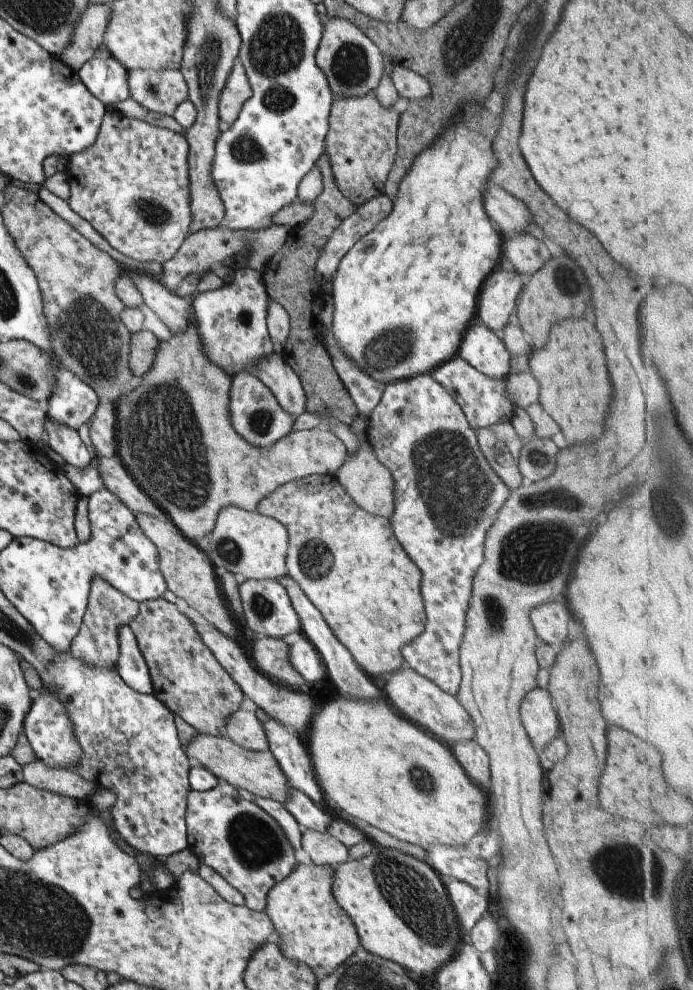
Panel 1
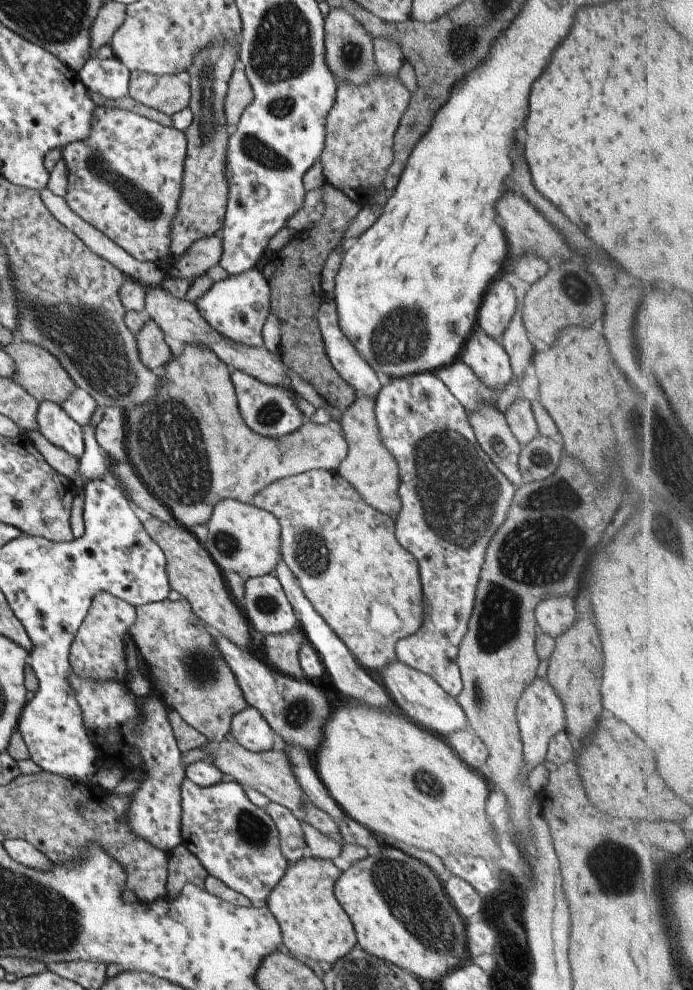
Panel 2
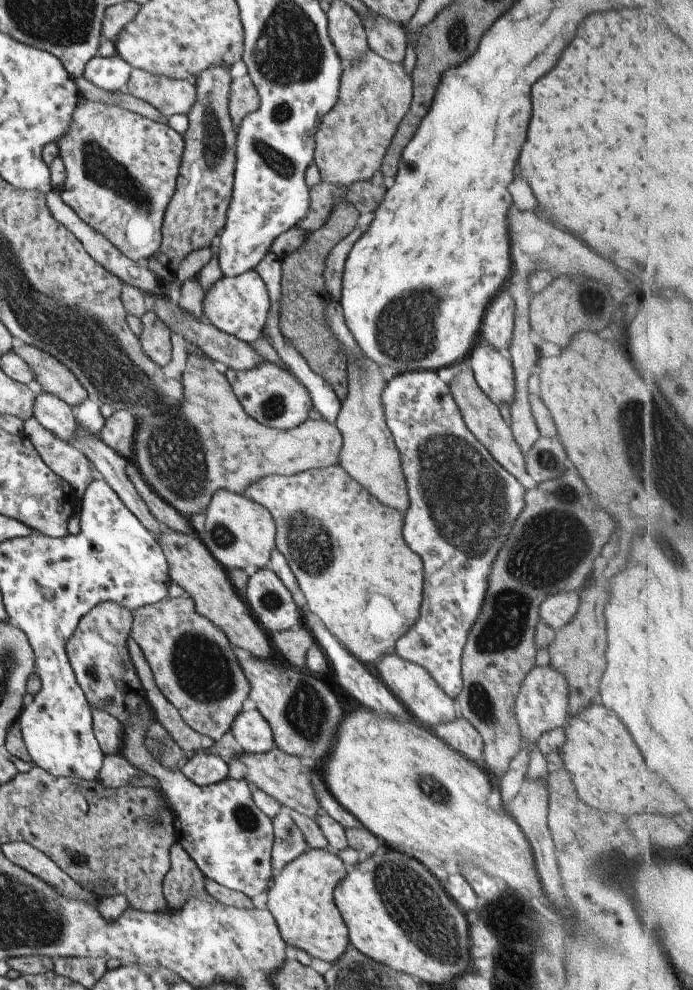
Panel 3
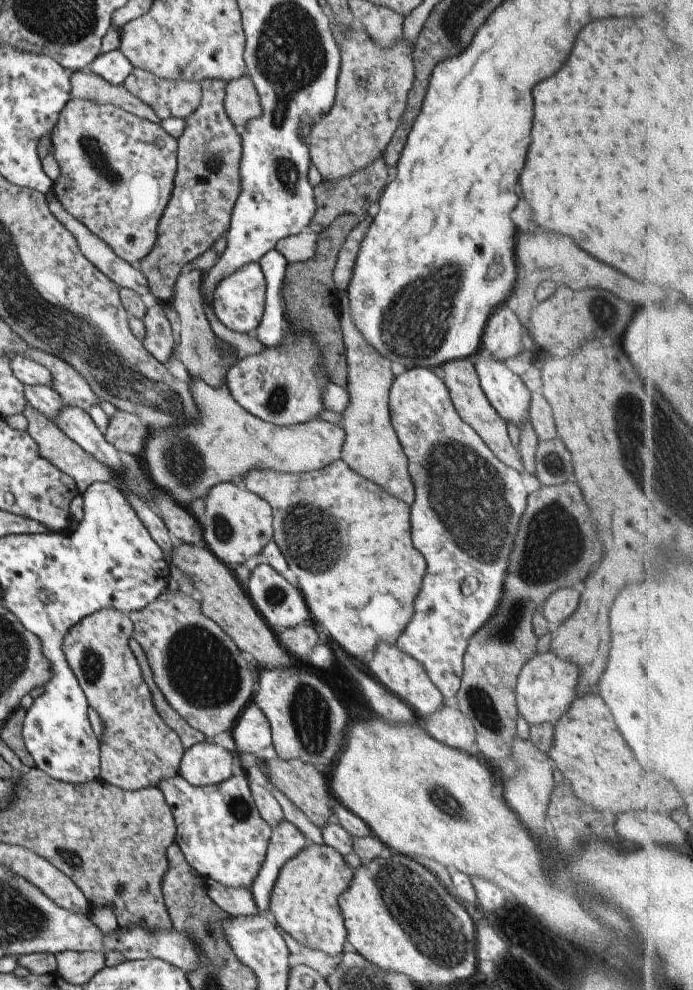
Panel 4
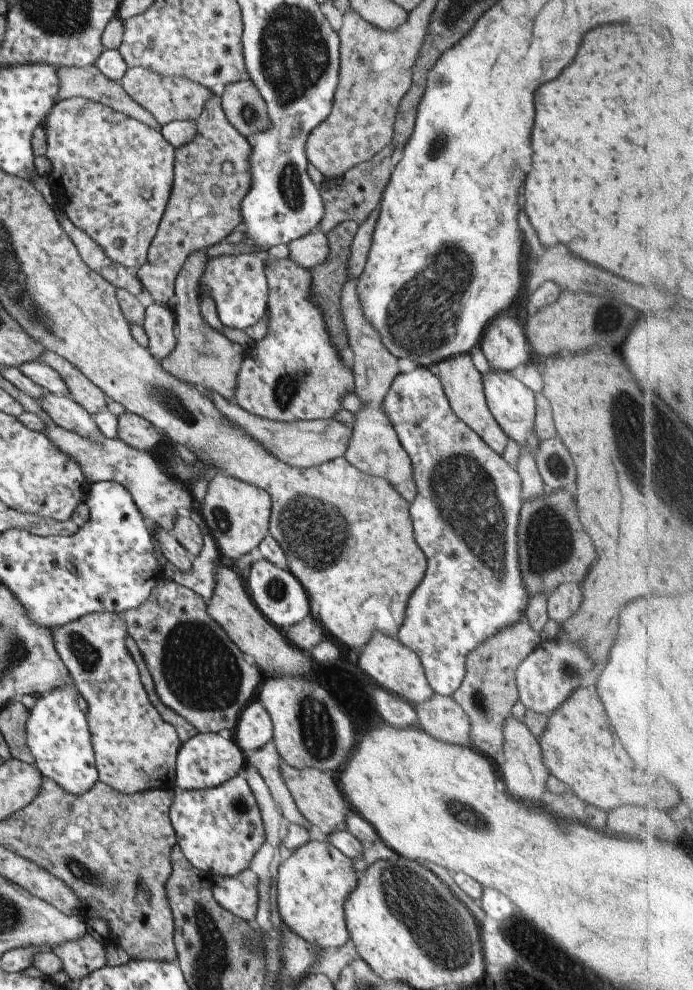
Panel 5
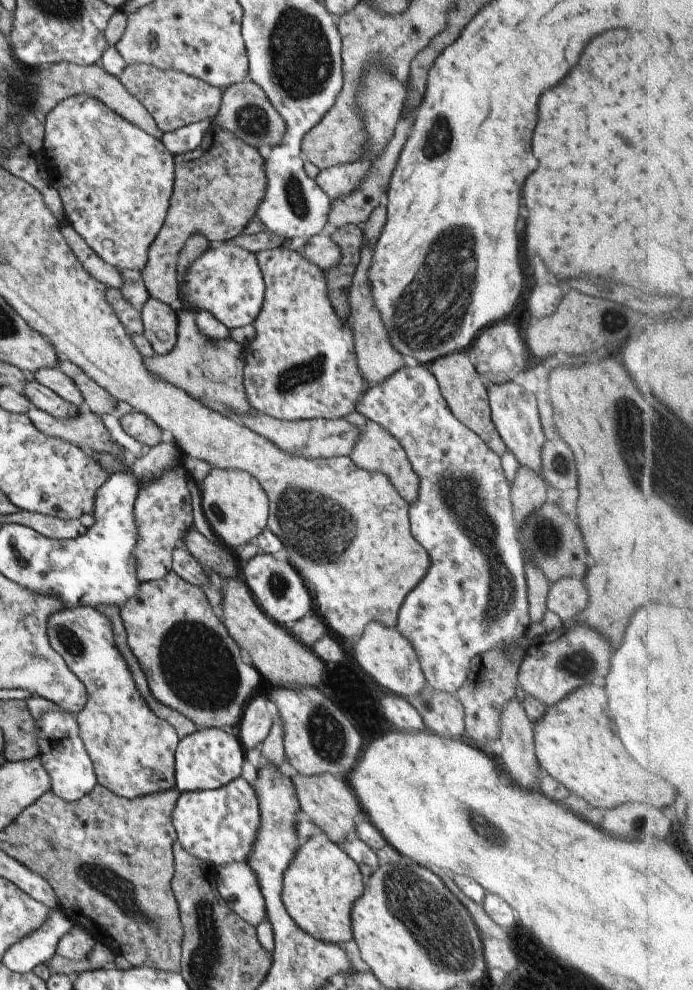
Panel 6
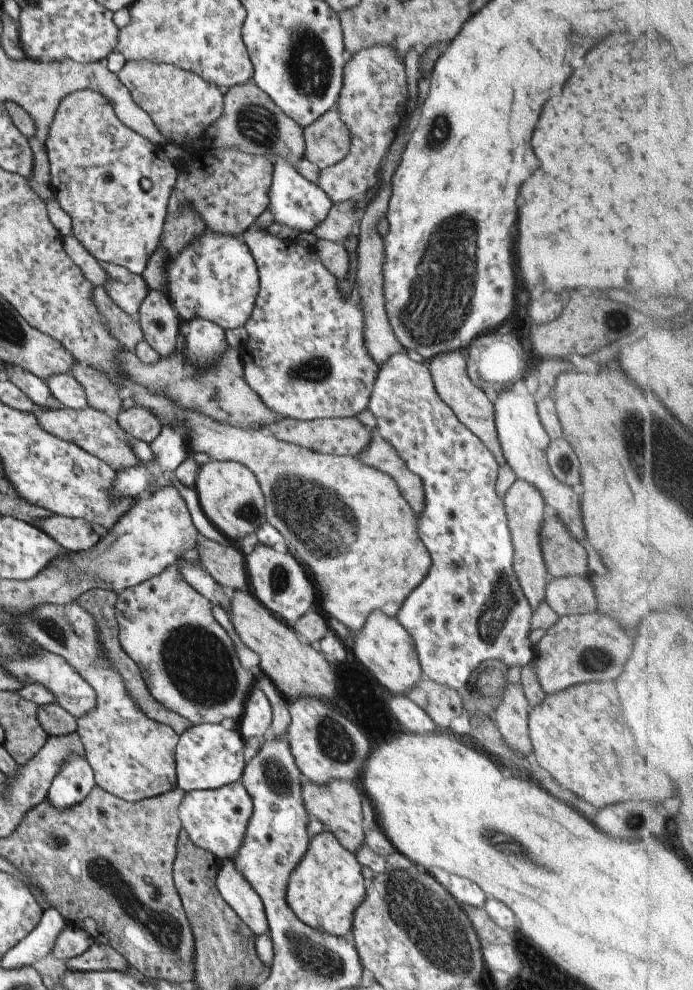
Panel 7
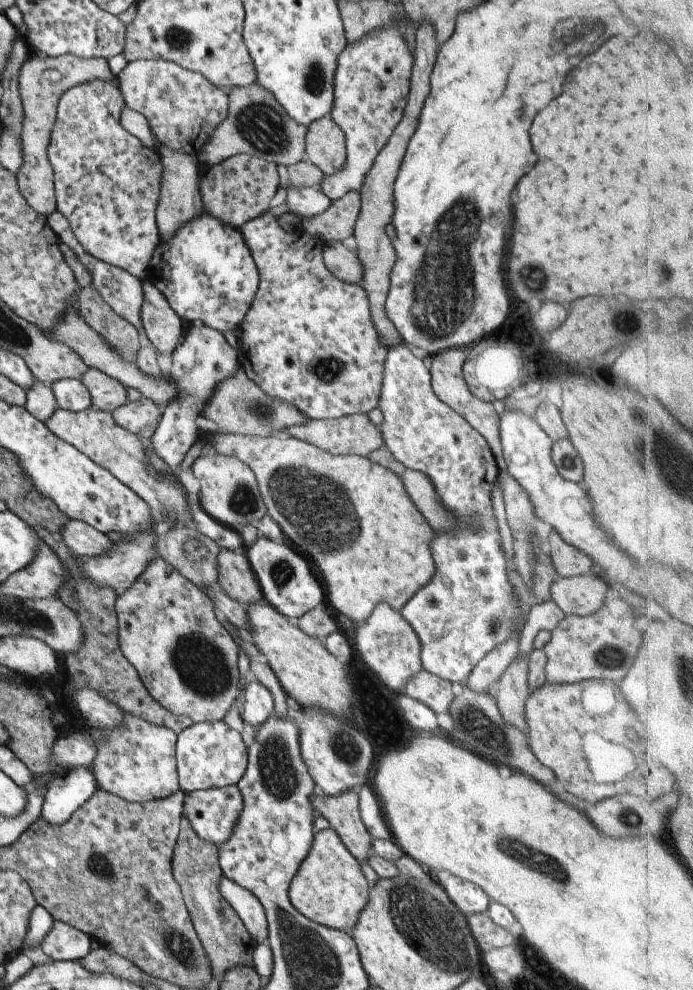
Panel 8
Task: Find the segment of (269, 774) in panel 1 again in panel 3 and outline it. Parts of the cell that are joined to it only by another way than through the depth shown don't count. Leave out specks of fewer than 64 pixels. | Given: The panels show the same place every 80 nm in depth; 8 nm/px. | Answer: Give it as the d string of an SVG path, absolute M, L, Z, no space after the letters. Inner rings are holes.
M276 748L264 753L243 752L238 758L246 766L244 778L248 784L253 783L260 791L280 802L281 806L316 820L321 808L312 787L311 776L314 773L312 769L301 764L299 757L285 754Z

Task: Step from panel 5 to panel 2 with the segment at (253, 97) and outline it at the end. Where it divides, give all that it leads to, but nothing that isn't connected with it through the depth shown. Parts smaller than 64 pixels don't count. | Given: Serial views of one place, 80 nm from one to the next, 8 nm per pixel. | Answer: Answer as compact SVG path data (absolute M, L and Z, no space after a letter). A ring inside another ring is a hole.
M232 69L226 97L224 98L224 115L227 127L232 129L237 124L243 109L253 102L253 93L244 71Z

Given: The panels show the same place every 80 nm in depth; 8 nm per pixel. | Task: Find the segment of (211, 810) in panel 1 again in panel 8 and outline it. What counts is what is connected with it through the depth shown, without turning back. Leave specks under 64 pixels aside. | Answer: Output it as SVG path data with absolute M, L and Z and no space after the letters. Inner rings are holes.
M235 785L189 791L182 800L182 812L195 834L215 846L227 840L241 807Z

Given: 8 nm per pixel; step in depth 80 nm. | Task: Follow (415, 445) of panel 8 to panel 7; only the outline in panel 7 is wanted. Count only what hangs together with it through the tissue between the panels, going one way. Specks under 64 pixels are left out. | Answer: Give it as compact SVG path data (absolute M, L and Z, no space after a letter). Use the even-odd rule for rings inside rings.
M405 350L391 355L390 359L387 359L386 363L378 368L374 387L371 391L366 409L375 417L375 432L384 441L387 441L391 445L391 448L396 450L399 458L402 458L405 466L409 469L409 472L419 476L422 482L424 507L417 513L418 524L416 527L418 528L419 538L421 538L423 546L425 546L429 553L430 567L425 578L406 596L395 617L397 622L414 640L417 652L419 652L418 661L423 676L456 691L457 688L465 686L474 668L484 660L501 659L508 668L513 665L522 666L533 654L533 646L529 643L529 639L527 639L530 630L529 625L532 608L529 606L527 600L525 600L521 587L511 568L513 549L506 521L507 517L504 511L503 499L499 500L495 496L495 488L493 487L495 477L497 476L497 468L499 467L494 456L487 450L482 440L479 440L478 436L475 436L466 426L463 426L452 413L452 410L437 396L426 363L419 363L409 359Z

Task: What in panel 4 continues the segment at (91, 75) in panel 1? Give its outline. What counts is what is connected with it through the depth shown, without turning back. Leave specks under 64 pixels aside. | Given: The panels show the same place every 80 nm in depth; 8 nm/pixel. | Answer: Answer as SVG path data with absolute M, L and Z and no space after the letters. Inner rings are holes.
M117 48L106 53L100 52L87 68L89 72L100 76L105 82L121 85L123 79L131 72L132 66Z

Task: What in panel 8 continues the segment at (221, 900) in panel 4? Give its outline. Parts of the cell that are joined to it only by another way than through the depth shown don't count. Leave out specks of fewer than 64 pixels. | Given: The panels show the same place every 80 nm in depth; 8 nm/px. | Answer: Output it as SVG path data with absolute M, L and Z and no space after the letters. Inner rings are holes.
M223 876L219 881L218 889L227 904L231 906L241 919L245 931L253 939L254 944L261 944L266 940L268 922L259 901L250 892Z

